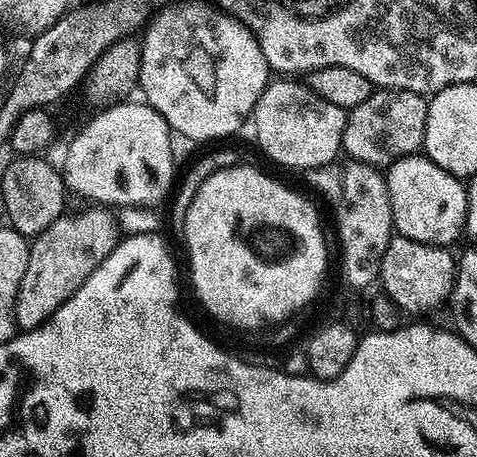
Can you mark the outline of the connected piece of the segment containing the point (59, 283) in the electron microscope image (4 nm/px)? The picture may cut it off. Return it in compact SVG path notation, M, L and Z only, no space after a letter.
M108 208L92 209L96 210L80 210L77 214L65 212L50 224L50 228L31 239L26 276L22 276L16 297L16 324L21 331L41 326L62 304L66 304L66 300L82 288L94 268L98 268L98 264L102 264L121 241L117 215L112 215L113 211Z

